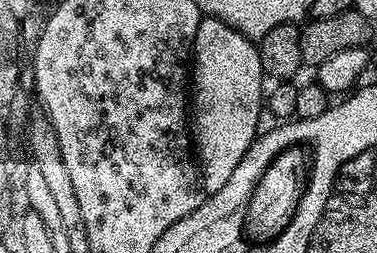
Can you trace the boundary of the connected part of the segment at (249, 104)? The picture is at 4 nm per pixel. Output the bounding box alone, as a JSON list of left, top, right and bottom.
[187,17,267,195]

